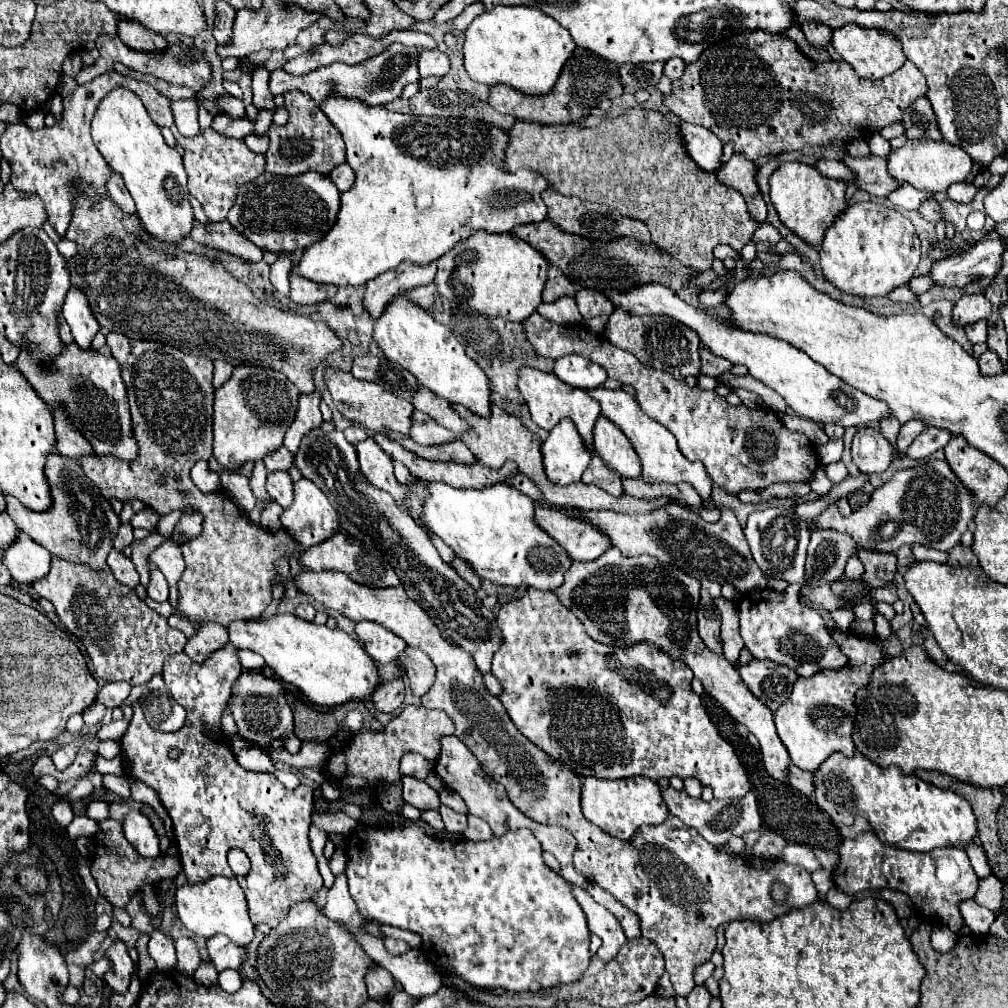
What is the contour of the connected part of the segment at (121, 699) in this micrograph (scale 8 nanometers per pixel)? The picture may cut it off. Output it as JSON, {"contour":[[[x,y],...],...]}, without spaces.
{"contour":[[[106,682],[106,684],[100,688],[96,700],[102,702],[104,706],[110,706],[110,708],[122,706],[122,704],[126,702],[128,694],[130,694],[130,688],[132,688],[132,686],[130,686],[128,682]]]}

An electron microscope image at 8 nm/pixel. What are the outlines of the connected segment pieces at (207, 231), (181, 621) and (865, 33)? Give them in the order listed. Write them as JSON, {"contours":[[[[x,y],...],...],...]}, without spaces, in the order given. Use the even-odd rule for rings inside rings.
{"contours":[[[[226,220],[208,224],[208,226],[198,224],[198,228],[194,228],[194,232],[192,232],[192,240],[206,248],[214,248],[214,250],[238,256],[250,264],[262,260],[262,250],[254,248],[254,244],[250,244],[250,240],[238,236],[238,232],[234,232],[234,228],[230,228],[230,224],[226,224]]],[[[172,614],[170,618],[168,618],[168,624],[172,626],[172,628],[178,628],[178,630],[182,630],[188,638],[192,638],[194,634],[196,634],[196,626],[188,620],[188,618],[184,618],[184,616],[178,616],[178,614]]],[[[844,24],[842,28],[834,30],[832,46],[840,54],[840,58],[846,60],[862,78],[882,78],[896,72],[906,62],[902,44],[898,44],[898,40],[890,36],[890,32],[882,32],[878,28],[862,28],[860,24]]]]}

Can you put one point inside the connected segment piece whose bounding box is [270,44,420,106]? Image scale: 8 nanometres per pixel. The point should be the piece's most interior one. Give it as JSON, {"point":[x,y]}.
{"point":[378,80]}

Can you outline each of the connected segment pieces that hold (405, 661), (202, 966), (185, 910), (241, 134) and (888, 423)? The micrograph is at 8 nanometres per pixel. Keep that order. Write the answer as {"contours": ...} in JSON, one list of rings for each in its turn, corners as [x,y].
{"contours":[[[[408,646],[404,652],[398,654],[396,664],[404,668],[406,676],[410,678],[412,692],[416,696],[424,696],[430,690],[430,684],[434,682],[434,676],[436,676],[436,668],[422,650]]],[[[200,960],[196,972],[194,972],[194,980],[202,986],[216,986],[218,984],[218,970],[212,964],[212,960]]],[[[214,876],[208,882],[186,884],[182,888],[176,888],[174,906],[178,910],[178,916],[180,916],[182,924],[196,936],[212,938],[216,934],[224,934],[240,946],[248,946],[254,940],[256,926],[252,924],[252,920],[248,916],[244,892],[242,892],[240,884],[232,878]]],[[[224,114],[216,116],[212,122],[212,128],[222,134],[222,136],[230,136],[230,138],[242,139],[253,133],[255,123],[250,122],[248,116],[242,118],[226,118]]],[[[890,416],[890,418],[886,418],[886,420],[880,422],[880,432],[886,436],[886,440],[890,440],[892,450],[894,450],[894,458],[902,456],[898,452],[898,448],[896,448],[896,434],[898,434],[898,430],[900,430],[900,424],[898,424],[898,420],[894,416]]]]}

